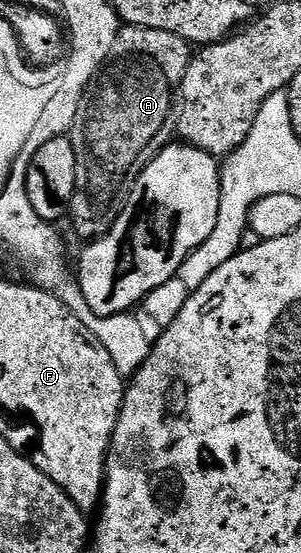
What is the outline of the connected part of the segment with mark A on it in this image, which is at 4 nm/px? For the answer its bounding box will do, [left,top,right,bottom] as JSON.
[68,25,192,240]

